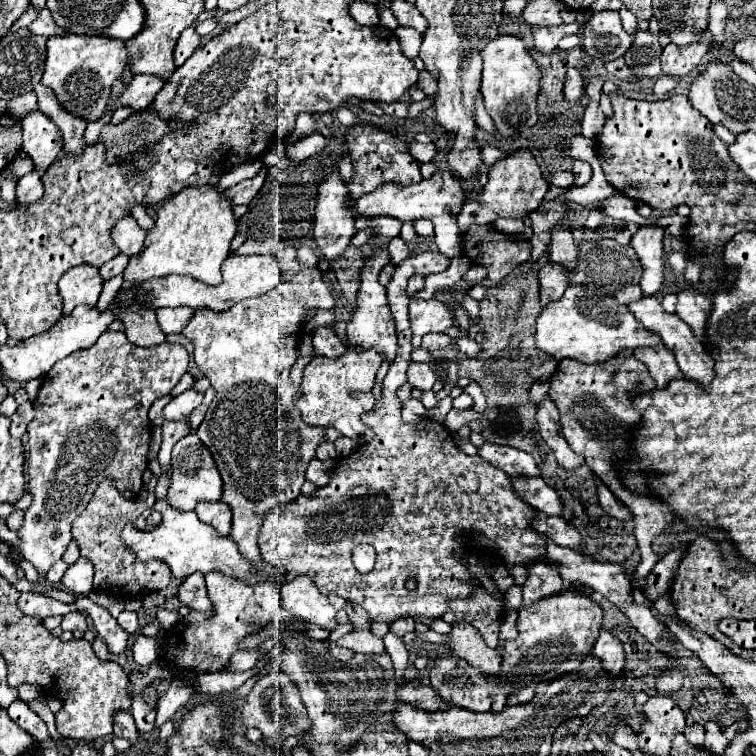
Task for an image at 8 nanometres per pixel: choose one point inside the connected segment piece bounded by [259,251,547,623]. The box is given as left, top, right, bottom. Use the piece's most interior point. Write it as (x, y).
(412, 493)

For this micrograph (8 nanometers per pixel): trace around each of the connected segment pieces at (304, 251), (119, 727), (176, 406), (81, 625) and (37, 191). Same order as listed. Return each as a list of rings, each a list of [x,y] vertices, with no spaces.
[[[301,245],[301,247],[297,249],[297,261],[299,261],[301,265],[305,265],[305,267],[315,267],[315,265],[319,263],[319,255],[315,253],[315,249]]]
[[[115,713],[115,719],[113,719],[113,735],[115,737],[125,737],[131,743],[137,741],[139,731],[135,727],[135,721],[133,721],[133,715],[131,713]]]
[[[189,389],[177,397],[173,397],[167,405],[165,405],[165,419],[169,421],[179,421],[179,419],[187,419],[189,413],[203,401],[203,395]]]
[[[81,611],[67,613],[67,615],[63,617],[61,629],[63,629],[63,631],[75,631],[75,629],[87,631],[87,617],[85,617],[85,613],[81,613]]]
[[[37,171],[17,181],[17,193],[15,193],[17,203],[33,203],[33,201],[39,201],[41,197],[43,197],[43,183]]]

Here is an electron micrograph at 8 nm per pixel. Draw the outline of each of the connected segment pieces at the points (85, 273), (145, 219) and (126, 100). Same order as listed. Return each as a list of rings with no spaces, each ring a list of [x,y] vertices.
[[[77,265],[69,269],[59,281],[59,295],[63,297],[63,313],[71,313],[75,305],[97,305],[103,287],[103,277],[97,267]]]
[[[135,207],[135,209],[133,209],[133,217],[135,217],[135,221],[137,221],[145,231],[151,231],[151,225],[155,223],[155,219],[147,215],[147,209]]]
[[[137,75],[129,83],[129,87],[123,91],[123,95],[115,101],[111,111],[119,109],[119,107],[131,107],[133,111],[143,111],[145,107],[149,107],[153,103],[153,99],[161,91],[161,87],[163,87],[163,81],[159,77]]]

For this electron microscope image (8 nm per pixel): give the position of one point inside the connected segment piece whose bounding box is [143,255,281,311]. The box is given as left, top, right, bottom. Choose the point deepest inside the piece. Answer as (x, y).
(243, 277)

